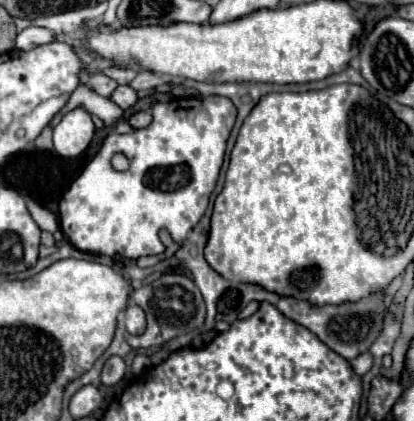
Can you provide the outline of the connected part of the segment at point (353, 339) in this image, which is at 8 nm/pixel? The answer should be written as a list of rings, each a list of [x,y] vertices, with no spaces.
[[[382,291],[372,293],[370,297],[360,299],[356,303],[342,303],[342,305],[316,307],[308,301],[300,301],[300,309],[298,309],[296,299],[282,297],[276,303],[276,309],[284,317],[294,319],[296,323],[300,323],[308,331],[312,331],[324,345],[328,345],[334,353],[342,355],[344,359],[354,359],[358,353],[364,353],[368,349],[368,345],[378,337],[382,323],[384,323],[384,315],[386,315],[386,309],[382,305]]]

